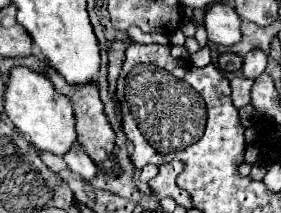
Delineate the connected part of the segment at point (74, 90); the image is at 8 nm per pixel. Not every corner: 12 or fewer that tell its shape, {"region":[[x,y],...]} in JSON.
{"region":[[46,64],[54,88],[74,108],[84,152],[114,170],[114,132],[96,82],[66,84]]}

